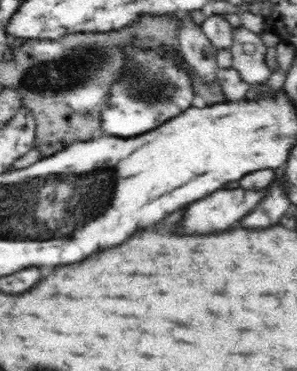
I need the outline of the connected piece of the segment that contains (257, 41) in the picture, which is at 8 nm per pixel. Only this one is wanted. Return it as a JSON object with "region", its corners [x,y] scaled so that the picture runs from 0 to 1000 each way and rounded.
{"region":[[[811,70],[781,73],[781,100],[774,140],[785,183],[801,191],[825,224],[852,232],[889,226],[909,213],[919,191],[892,164],[899,127],[889,124],[875,97]]]}

